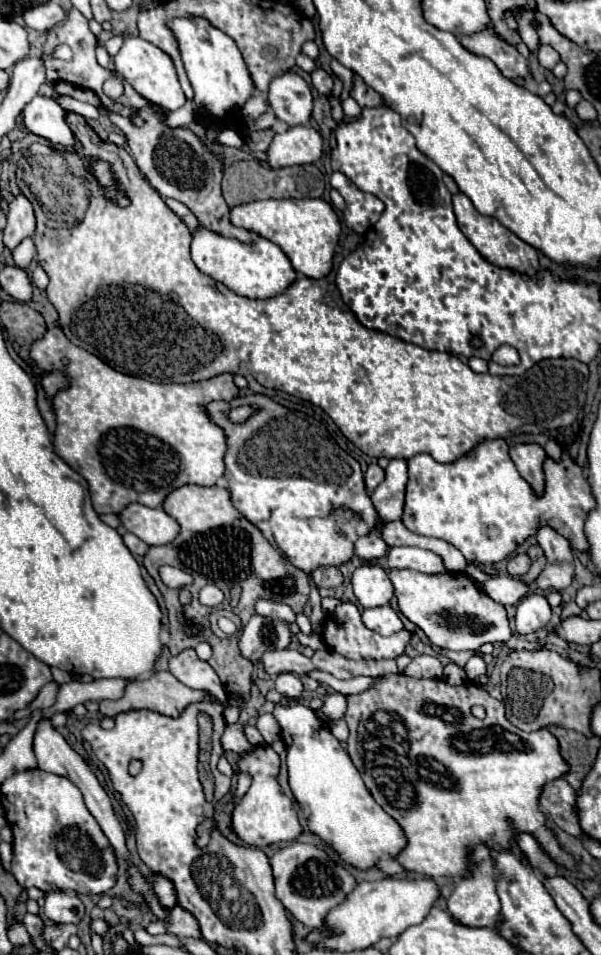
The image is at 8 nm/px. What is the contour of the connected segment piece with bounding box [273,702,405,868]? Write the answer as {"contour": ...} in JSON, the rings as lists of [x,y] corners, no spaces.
{"contour":[[[299,702],[277,704],[273,716],[281,726],[281,740],[287,748],[291,792],[307,816],[313,834],[335,848],[347,864],[357,868],[375,866],[383,854],[397,856],[405,846],[401,826],[373,800],[349,754],[331,734],[329,726],[309,706]]]}

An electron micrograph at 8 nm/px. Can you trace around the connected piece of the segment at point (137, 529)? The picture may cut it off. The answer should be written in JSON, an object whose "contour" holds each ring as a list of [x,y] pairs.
{"contour":[[[131,504],[119,514],[123,526],[149,546],[163,546],[179,536],[179,524],[163,508]]]}

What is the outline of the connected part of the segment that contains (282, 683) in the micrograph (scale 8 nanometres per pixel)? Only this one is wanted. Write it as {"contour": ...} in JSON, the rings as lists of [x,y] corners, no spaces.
{"contour":[[[285,672],[285,674],[279,674],[279,676],[275,678],[275,690],[277,690],[281,696],[285,696],[285,698],[295,700],[295,698],[301,696],[303,684],[301,684],[301,680],[299,680],[297,674]]]}

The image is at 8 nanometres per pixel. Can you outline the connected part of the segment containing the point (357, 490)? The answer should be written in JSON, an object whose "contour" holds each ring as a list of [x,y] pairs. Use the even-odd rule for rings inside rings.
{"contour":[[[247,394],[247,396],[243,396],[243,398],[235,398],[235,400],[231,400],[231,402],[211,402],[211,404],[207,404],[207,410],[209,410],[209,414],[211,414],[211,420],[215,422],[215,424],[219,424],[223,430],[225,430],[225,434],[227,434],[227,454],[225,454],[225,466],[227,466],[227,470],[225,470],[225,478],[227,478],[227,482],[229,482],[229,492],[231,492],[231,500],[233,500],[233,506],[249,520],[249,522],[253,522],[261,532],[263,532],[263,536],[273,544],[275,542],[275,546],[281,550],[281,554],[285,556],[285,558],[289,558],[291,560],[291,564],[293,566],[297,566],[297,568],[301,568],[301,570],[305,570],[305,572],[313,572],[315,568],[319,568],[319,566],[341,566],[341,564],[347,564],[351,558],[353,558],[353,546],[355,546],[355,540],[357,538],[361,538],[361,536],[365,536],[367,534],[367,530],[369,530],[369,526],[373,526],[375,522],[377,522],[377,514],[375,514],[375,510],[373,510],[373,504],[371,504],[371,498],[369,498],[369,492],[367,492],[367,488],[365,488],[365,480],[363,480],[363,472],[361,472],[361,466],[359,466],[359,462],[355,460],[355,458],[351,458],[345,450],[341,450],[339,446],[337,446],[337,442],[335,440],[331,440],[329,438],[329,434],[327,434],[327,430],[325,430],[325,426],[321,424],[321,422],[317,422],[315,418],[299,418],[293,410],[289,410],[289,408],[285,408],[285,406],[281,406],[281,404],[277,404],[277,402],[273,402],[269,396],[263,396],[263,394]],[[235,406],[251,406],[253,408],[253,414],[251,414],[251,418],[247,418],[247,422],[231,422],[229,418],[227,418],[227,410],[231,410],[231,408],[235,408]],[[339,510],[351,510],[359,520],[361,520],[361,528],[333,528],[333,524],[337,522],[337,516],[335,516],[335,512],[339,512]]]}

